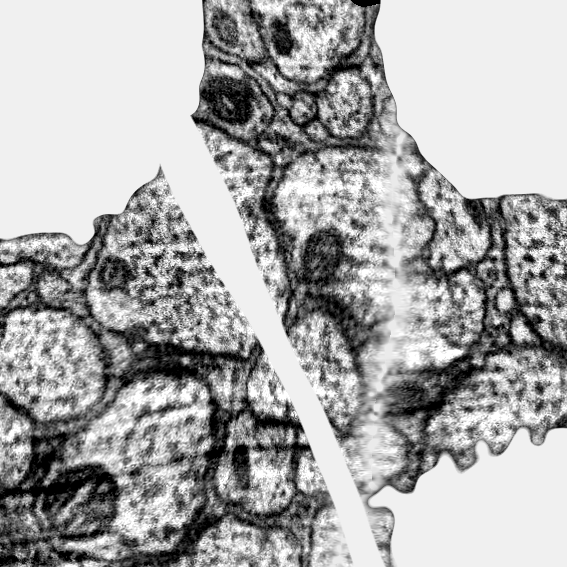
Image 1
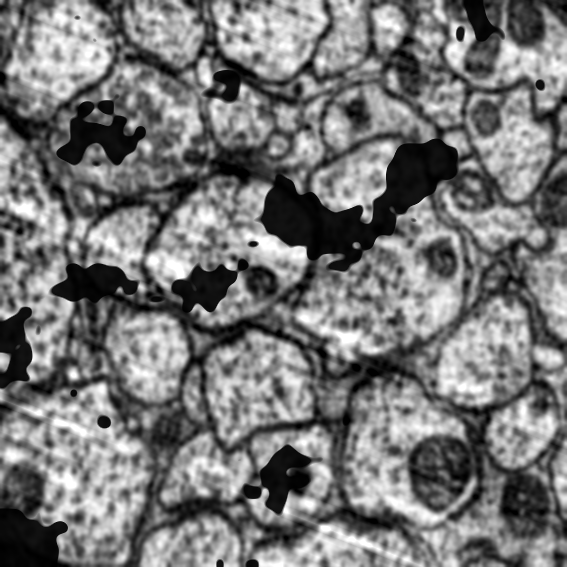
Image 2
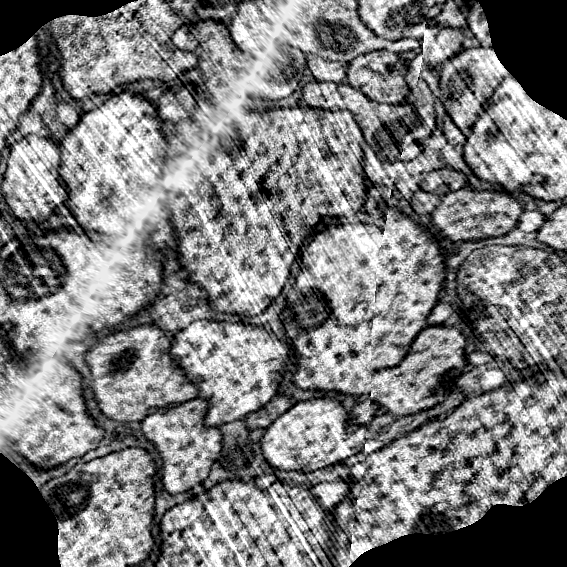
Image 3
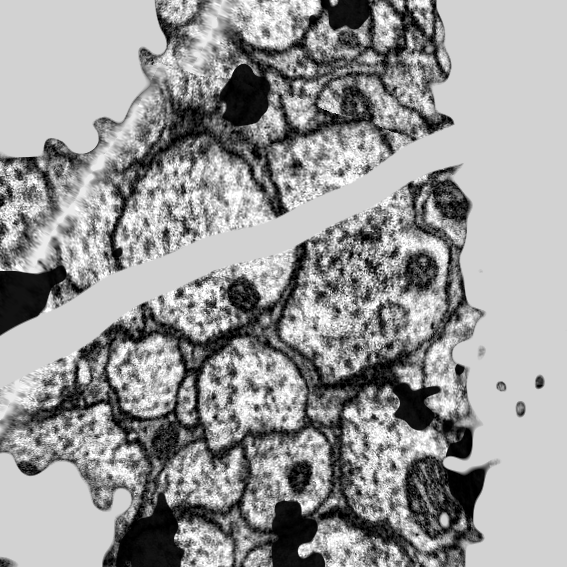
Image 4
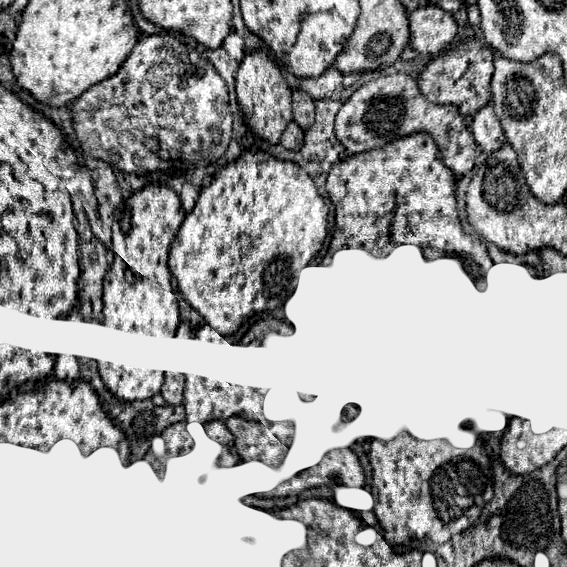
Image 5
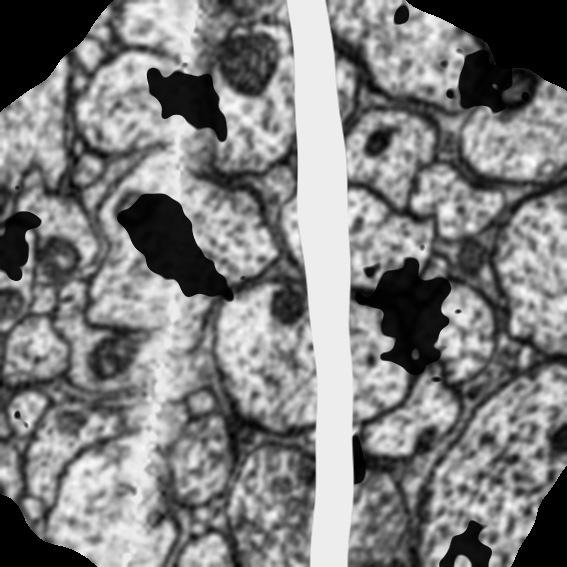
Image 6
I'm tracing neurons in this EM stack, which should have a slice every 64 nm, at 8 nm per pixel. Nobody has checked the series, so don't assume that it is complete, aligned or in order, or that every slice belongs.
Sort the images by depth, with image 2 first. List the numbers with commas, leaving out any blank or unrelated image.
2, 4, 6, 5, 3, 1

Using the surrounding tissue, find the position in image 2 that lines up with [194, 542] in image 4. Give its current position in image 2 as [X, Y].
[202, 531]

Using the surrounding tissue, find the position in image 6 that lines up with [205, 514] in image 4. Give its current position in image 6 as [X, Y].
[467, 166]

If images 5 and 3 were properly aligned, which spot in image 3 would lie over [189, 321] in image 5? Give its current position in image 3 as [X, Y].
[286, 398]

